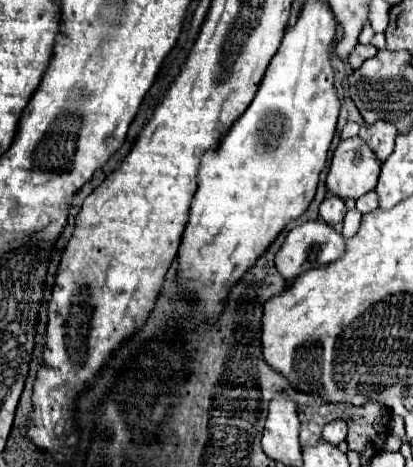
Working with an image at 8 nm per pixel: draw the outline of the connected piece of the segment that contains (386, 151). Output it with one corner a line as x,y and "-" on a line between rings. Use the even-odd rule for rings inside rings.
376,122
372,126
364,124
360,128
360,138
372,148
376,158
384,162
392,150
394,150
394,138
396,138
396,128
386,122

